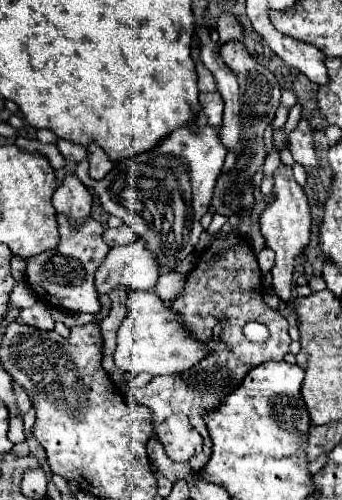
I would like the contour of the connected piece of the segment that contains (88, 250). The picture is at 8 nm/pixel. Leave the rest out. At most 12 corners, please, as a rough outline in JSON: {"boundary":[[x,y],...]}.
{"boundary":[[57,215],[61,241],[27,259],[37,299],[99,313],[103,225]]}

